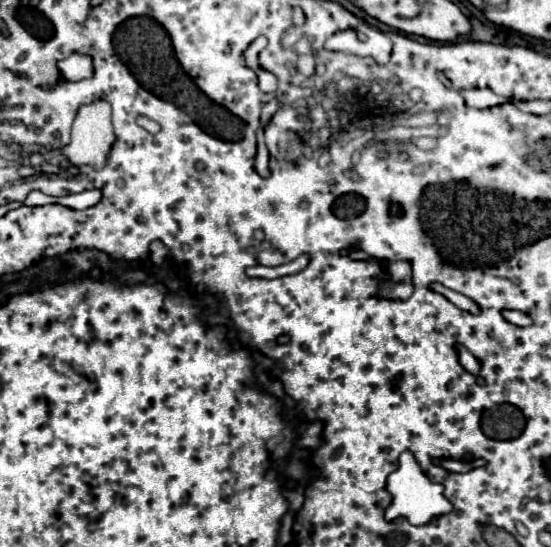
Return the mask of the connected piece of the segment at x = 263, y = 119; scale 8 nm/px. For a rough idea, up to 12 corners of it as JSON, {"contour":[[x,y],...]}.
{"contour":[[277,99],[266,103],[261,111],[260,124],[265,126],[280,105]]}

